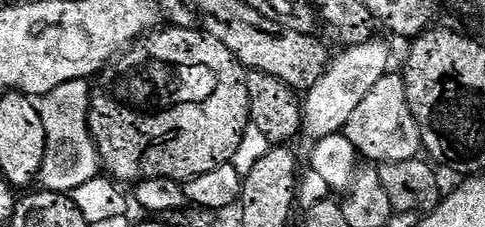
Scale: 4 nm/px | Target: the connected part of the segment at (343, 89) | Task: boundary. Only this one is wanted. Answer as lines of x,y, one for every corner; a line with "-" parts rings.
375,38
367,44
355,48
346,48
343,56
333,57
332,63
320,79
305,93
302,106
303,137
307,136
310,142
328,138
345,129
346,124
356,111
356,106
368,98
368,94
380,78
384,78
391,71
390,52

